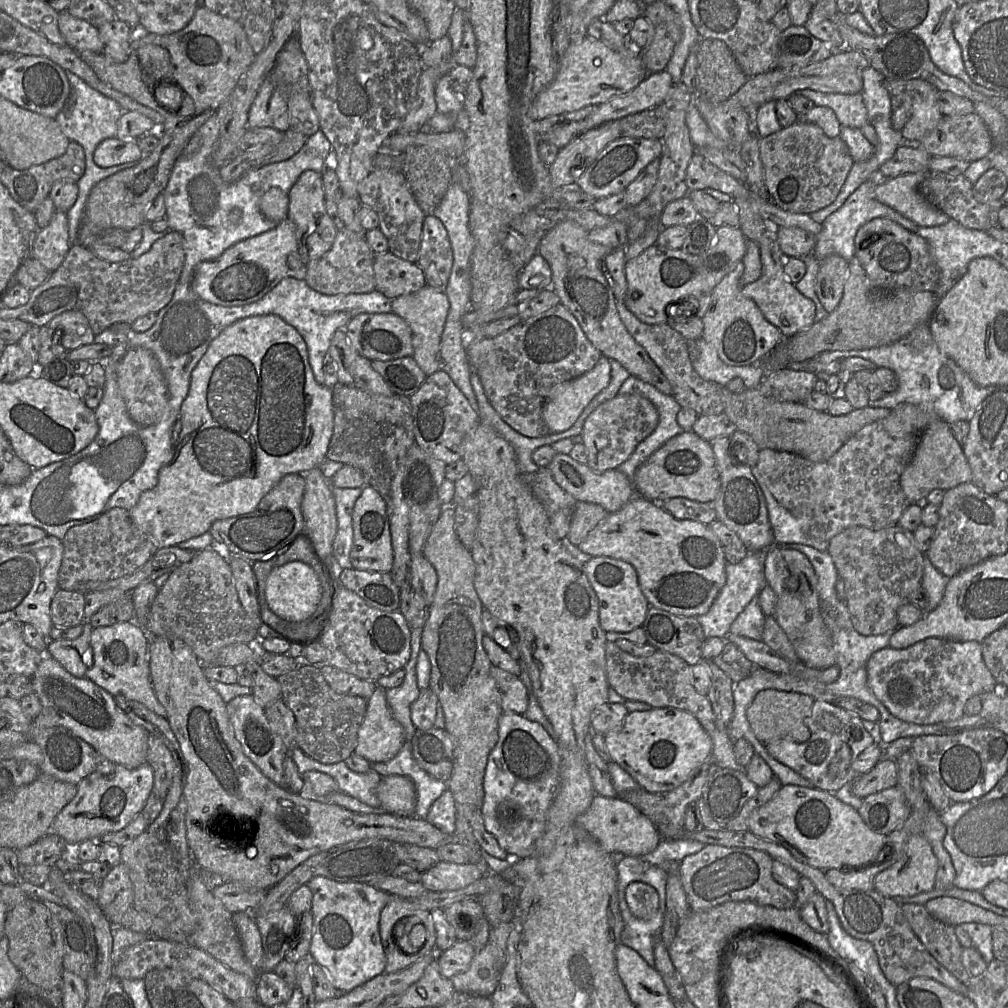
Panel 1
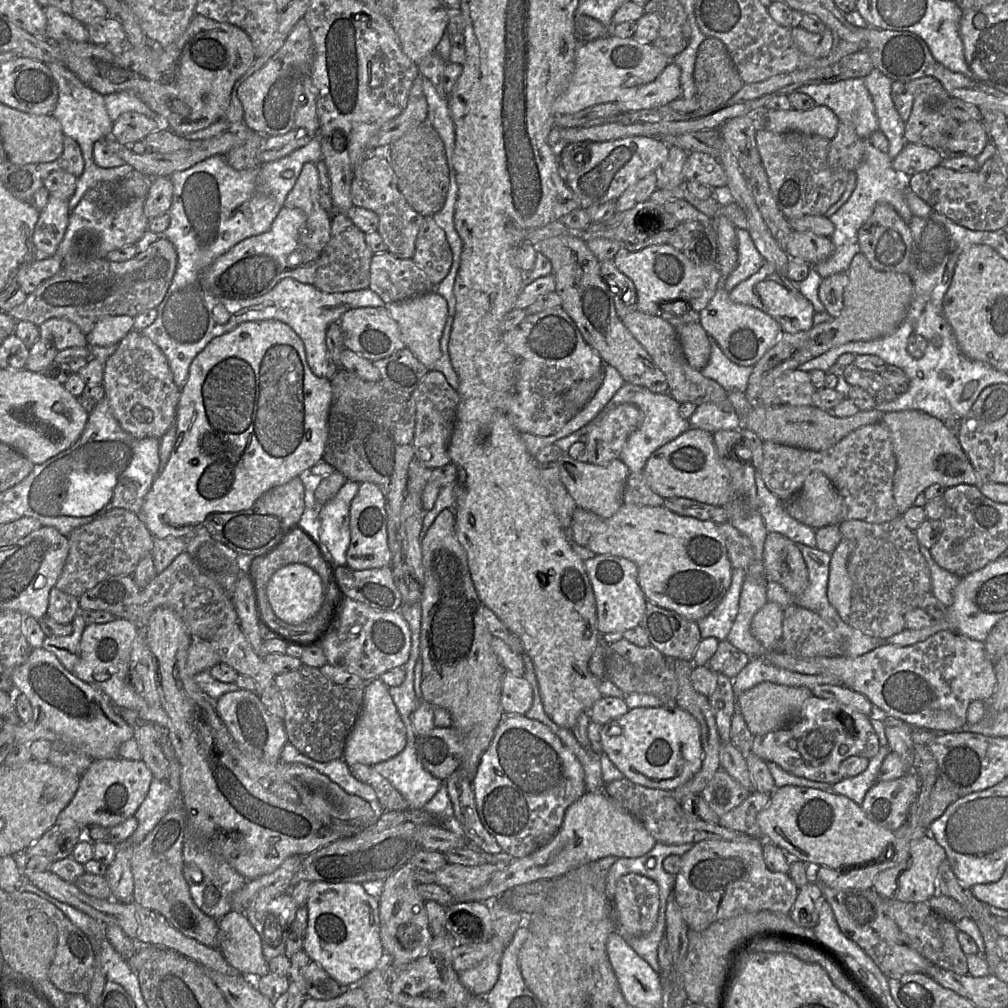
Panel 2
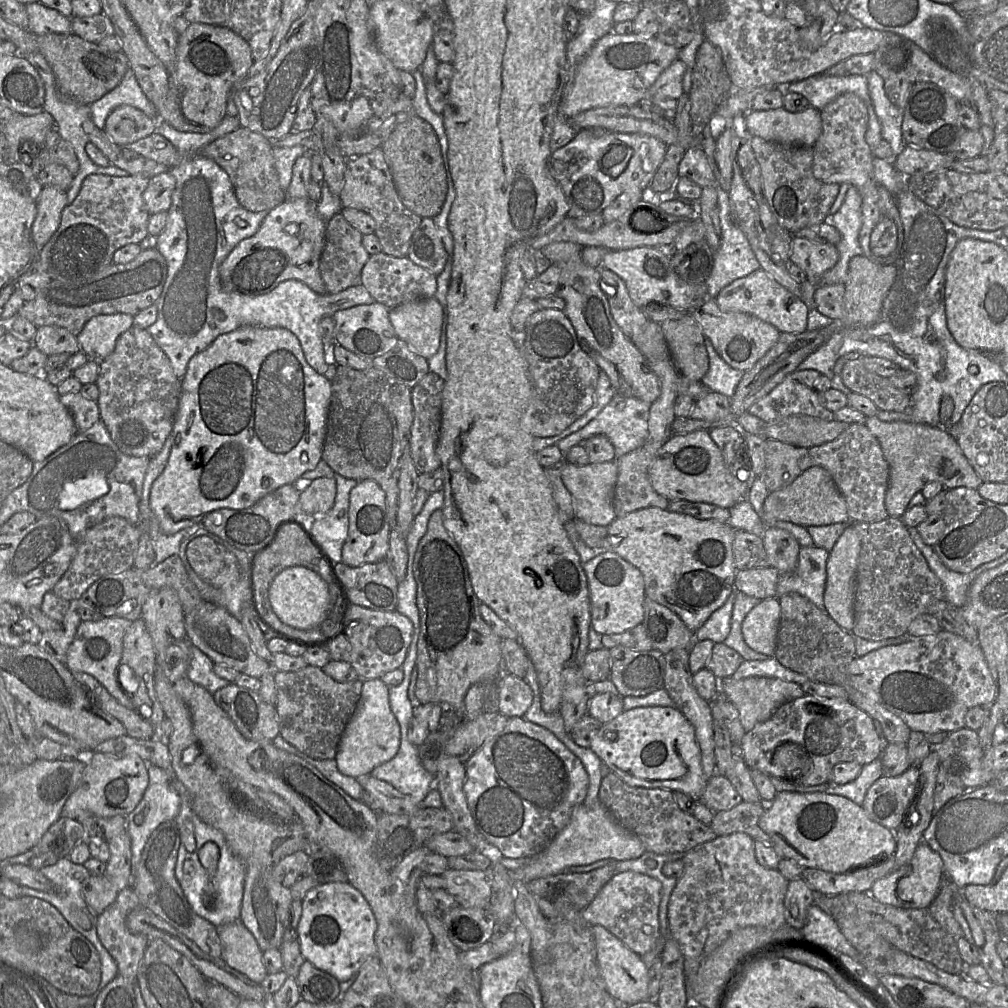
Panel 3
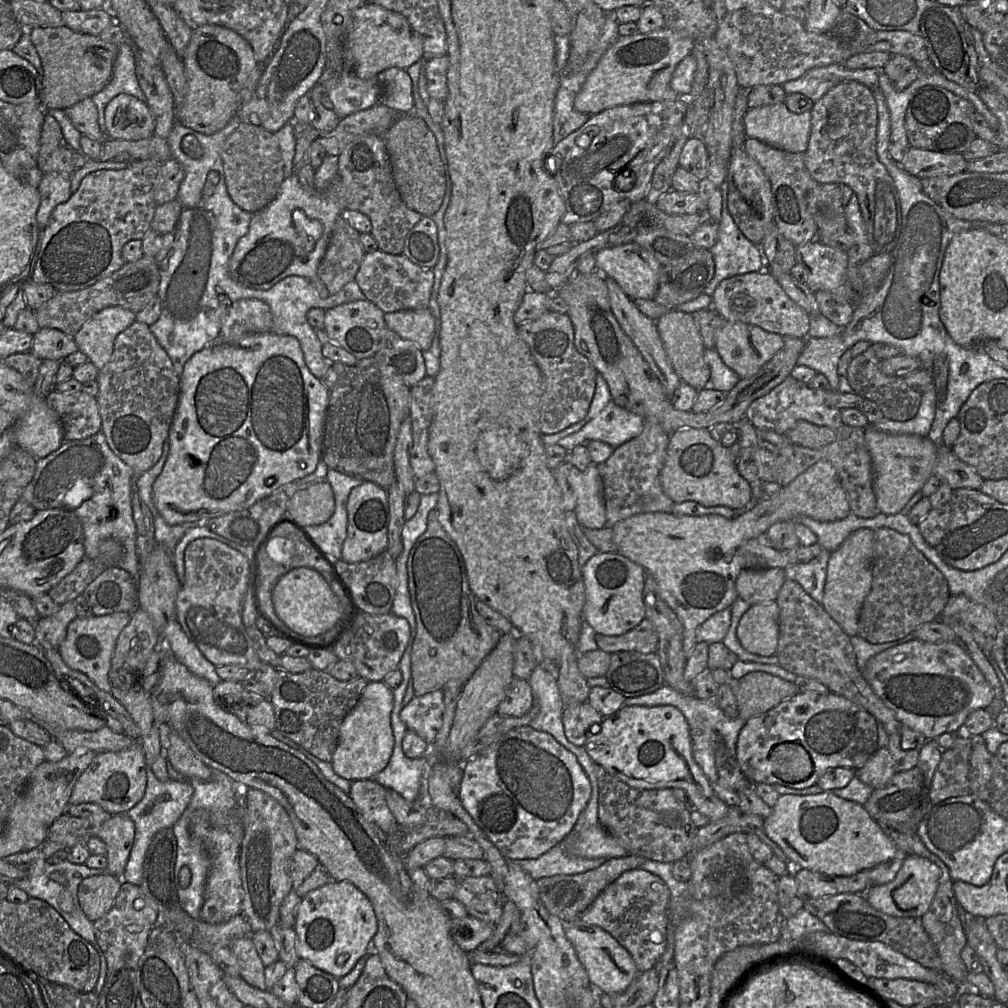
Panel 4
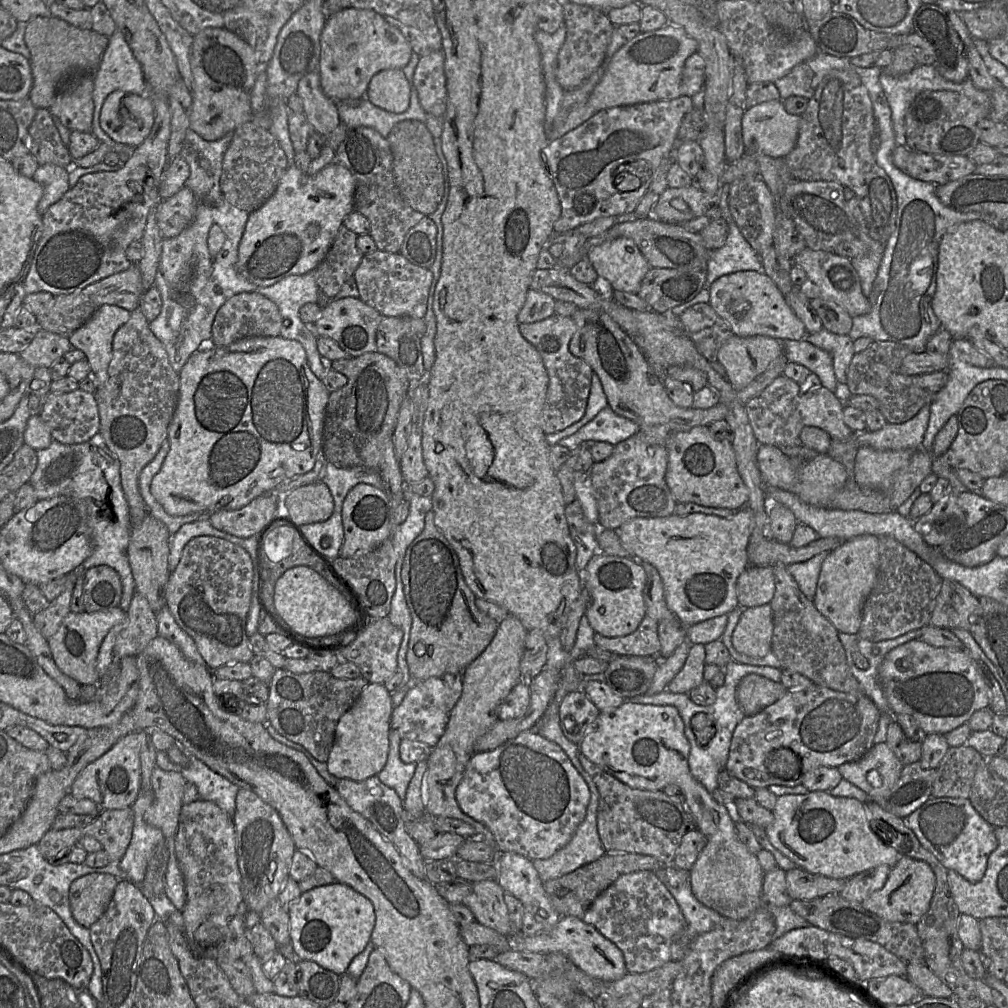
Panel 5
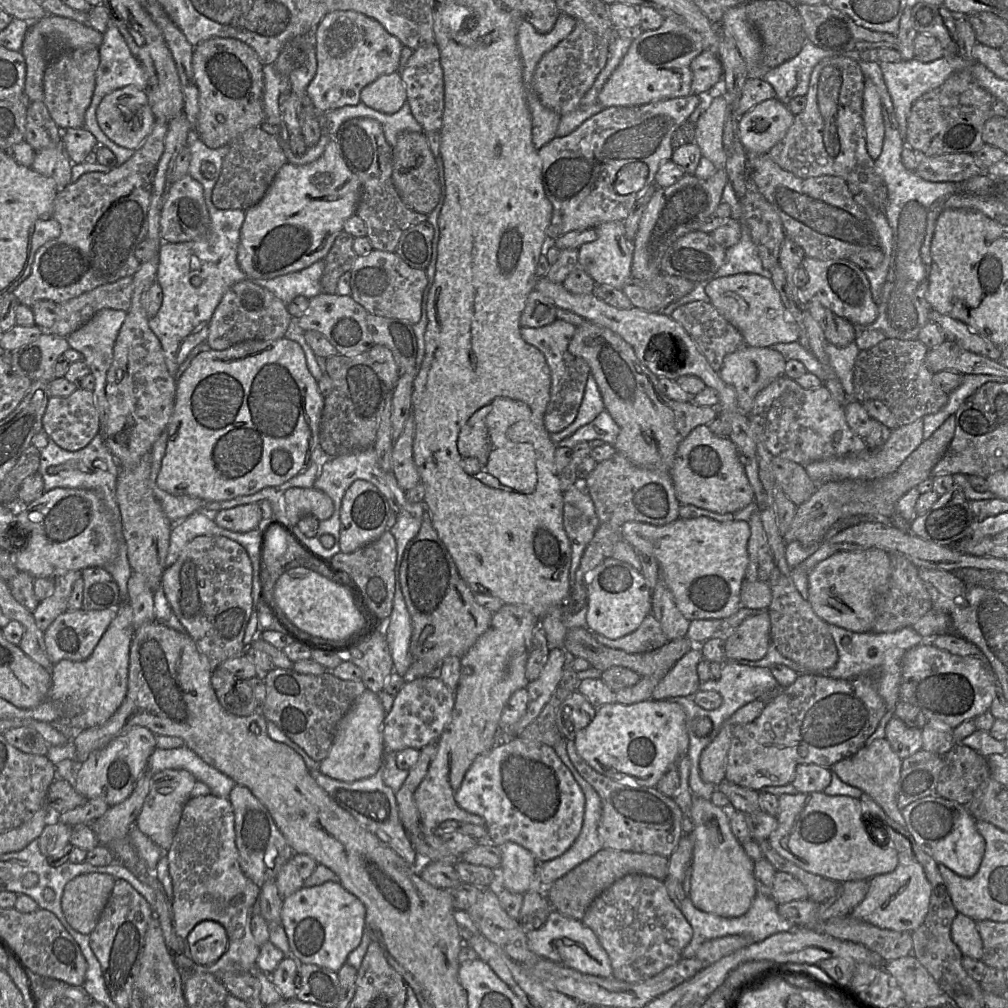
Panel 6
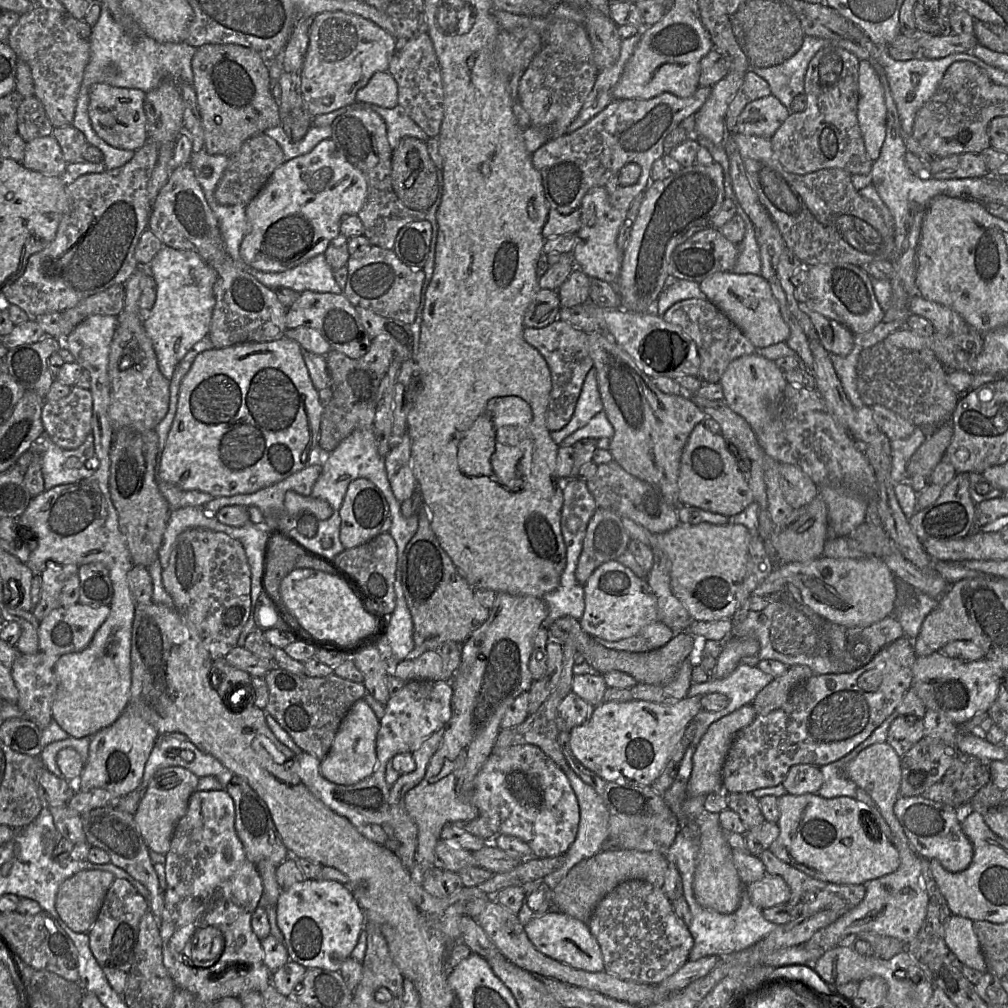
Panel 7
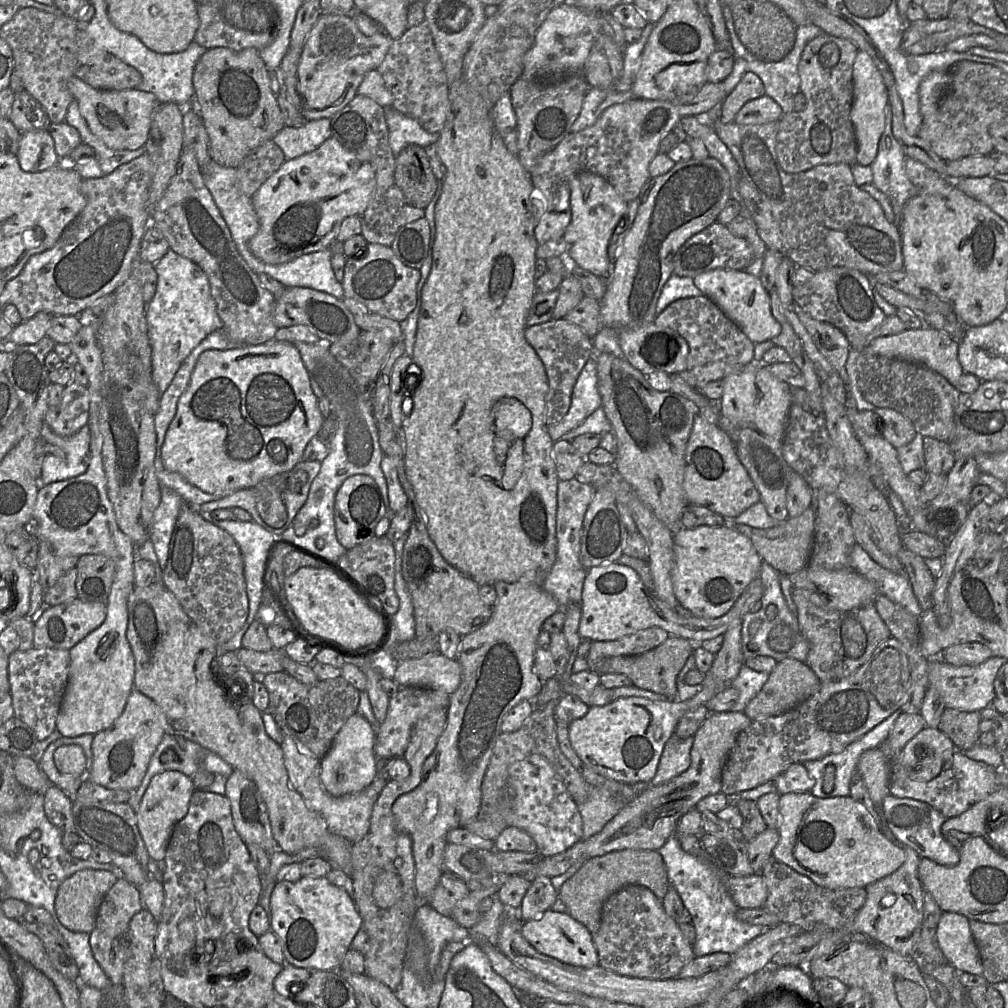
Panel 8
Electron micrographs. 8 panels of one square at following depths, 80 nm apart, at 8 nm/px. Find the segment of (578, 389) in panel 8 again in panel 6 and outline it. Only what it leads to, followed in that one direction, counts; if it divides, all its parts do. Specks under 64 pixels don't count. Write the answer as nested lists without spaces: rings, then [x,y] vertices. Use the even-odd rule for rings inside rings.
[[[590,373],[577,417],[574,422],[564,430],[558,433],[550,434],[552,442],[557,445],[557,443],[571,436],[582,426],[592,422],[604,410],[605,406],[598,389],[598,385],[593,374]]]

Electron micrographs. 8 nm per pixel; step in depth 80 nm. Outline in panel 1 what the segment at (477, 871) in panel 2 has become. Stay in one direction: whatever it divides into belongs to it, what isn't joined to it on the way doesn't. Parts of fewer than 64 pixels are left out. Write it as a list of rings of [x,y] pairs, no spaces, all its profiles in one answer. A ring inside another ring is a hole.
[[[440,861],[422,873],[420,882],[427,891],[448,892],[464,888],[483,876],[474,864]]]

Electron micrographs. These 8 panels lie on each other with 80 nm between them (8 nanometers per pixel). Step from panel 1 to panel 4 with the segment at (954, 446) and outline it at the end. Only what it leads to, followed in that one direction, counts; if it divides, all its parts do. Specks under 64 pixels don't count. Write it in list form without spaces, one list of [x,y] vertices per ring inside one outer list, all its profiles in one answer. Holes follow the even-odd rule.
[[[868,424],[865,428],[865,442],[872,459],[873,490],[877,508],[886,515],[902,513],[912,496],[921,490],[931,476],[936,476],[953,490],[979,490],[984,482],[973,467],[953,453],[951,447],[936,445],[927,436],[887,433]]]

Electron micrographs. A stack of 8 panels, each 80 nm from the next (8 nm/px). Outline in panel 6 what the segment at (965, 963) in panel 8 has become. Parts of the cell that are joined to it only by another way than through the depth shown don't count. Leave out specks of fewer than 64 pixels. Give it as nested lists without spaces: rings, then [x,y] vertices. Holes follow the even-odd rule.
[[[958,913],[951,925],[951,938],[963,956],[982,960],[982,939],[972,918]]]

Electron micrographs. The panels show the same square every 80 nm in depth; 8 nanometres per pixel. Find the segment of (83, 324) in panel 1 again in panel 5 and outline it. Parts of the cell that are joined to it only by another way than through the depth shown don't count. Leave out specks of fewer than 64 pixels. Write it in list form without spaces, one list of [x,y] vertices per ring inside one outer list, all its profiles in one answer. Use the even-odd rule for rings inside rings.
[[[38,330],[29,346],[19,353],[19,356],[34,368],[51,368],[63,358],[73,346],[67,337]]]

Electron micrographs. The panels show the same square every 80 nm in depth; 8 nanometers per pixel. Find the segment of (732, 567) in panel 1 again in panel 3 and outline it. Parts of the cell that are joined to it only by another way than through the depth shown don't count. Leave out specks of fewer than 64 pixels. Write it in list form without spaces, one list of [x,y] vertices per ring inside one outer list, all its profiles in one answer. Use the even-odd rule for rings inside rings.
[[[735,590],[726,600],[724,605],[714,611],[700,629],[695,632],[696,642],[711,640],[714,643],[722,643],[725,641],[731,628],[736,592],[737,590]]]

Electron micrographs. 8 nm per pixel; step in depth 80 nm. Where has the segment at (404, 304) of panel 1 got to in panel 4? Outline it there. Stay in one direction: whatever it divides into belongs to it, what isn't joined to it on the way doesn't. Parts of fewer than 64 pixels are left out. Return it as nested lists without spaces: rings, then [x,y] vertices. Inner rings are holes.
[[[428,308],[385,313],[386,327],[400,337],[414,342],[422,351],[432,345],[435,319]]]

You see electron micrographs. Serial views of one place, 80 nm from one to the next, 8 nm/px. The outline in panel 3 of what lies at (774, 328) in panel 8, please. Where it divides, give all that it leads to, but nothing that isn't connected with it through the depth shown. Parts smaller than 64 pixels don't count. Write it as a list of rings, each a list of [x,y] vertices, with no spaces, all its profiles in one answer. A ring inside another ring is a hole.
[[[763,269],[739,278],[724,287],[714,298],[723,312],[740,312],[753,315],[775,326],[781,333],[807,331],[809,306],[798,296],[780,285]]]

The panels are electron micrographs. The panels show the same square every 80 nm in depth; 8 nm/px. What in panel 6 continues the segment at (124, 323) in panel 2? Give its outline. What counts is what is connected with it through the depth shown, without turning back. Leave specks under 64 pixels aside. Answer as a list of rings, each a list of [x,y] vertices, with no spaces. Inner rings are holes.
[[[114,309],[98,311],[87,323],[70,334],[67,338],[70,348],[80,352],[83,361],[89,366],[95,379],[93,394],[100,420],[100,433],[107,421],[108,399],[106,395],[107,372],[113,361],[114,345],[119,330],[127,317],[127,312]]]

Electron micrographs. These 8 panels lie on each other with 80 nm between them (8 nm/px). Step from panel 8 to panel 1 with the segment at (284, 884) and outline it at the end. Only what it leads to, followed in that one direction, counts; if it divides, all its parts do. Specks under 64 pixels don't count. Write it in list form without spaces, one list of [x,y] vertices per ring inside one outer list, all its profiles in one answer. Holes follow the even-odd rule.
[[[323,876],[310,879],[313,935],[309,954],[325,969],[336,989],[349,992],[383,974],[386,956],[379,934],[380,914],[391,895],[373,884],[337,882]]]

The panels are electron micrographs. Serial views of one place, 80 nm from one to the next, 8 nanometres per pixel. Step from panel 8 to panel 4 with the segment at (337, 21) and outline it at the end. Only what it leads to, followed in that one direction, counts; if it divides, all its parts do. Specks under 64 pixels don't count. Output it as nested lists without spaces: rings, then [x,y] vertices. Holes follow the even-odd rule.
[[[367,2],[352,12],[348,31],[348,49],[356,75],[361,79],[371,79],[389,68],[406,70],[422,59],[423,37],[413,31],[403,15]]]

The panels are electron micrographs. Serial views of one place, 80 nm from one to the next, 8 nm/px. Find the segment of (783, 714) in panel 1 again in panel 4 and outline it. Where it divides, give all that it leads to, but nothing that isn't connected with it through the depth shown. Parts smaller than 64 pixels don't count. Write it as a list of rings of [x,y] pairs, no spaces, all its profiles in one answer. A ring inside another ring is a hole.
[[[710,671],[717,685],[731,687],[739,710],[739,717],[745,722],[776,707],[800,691],[795,683],[783,680],[765,672],[750,672],[740,679],[731,677],[729,671]]]

